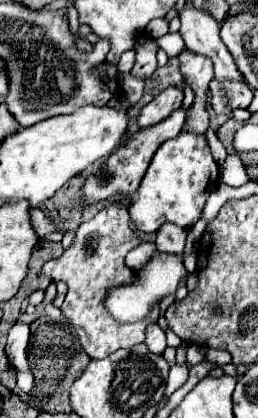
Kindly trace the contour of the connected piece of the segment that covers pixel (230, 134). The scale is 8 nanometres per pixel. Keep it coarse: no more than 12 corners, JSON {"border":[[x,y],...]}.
{"border":[[228,120],[218,138],[232,154],[232,140],[236,134],[236,120]]}

